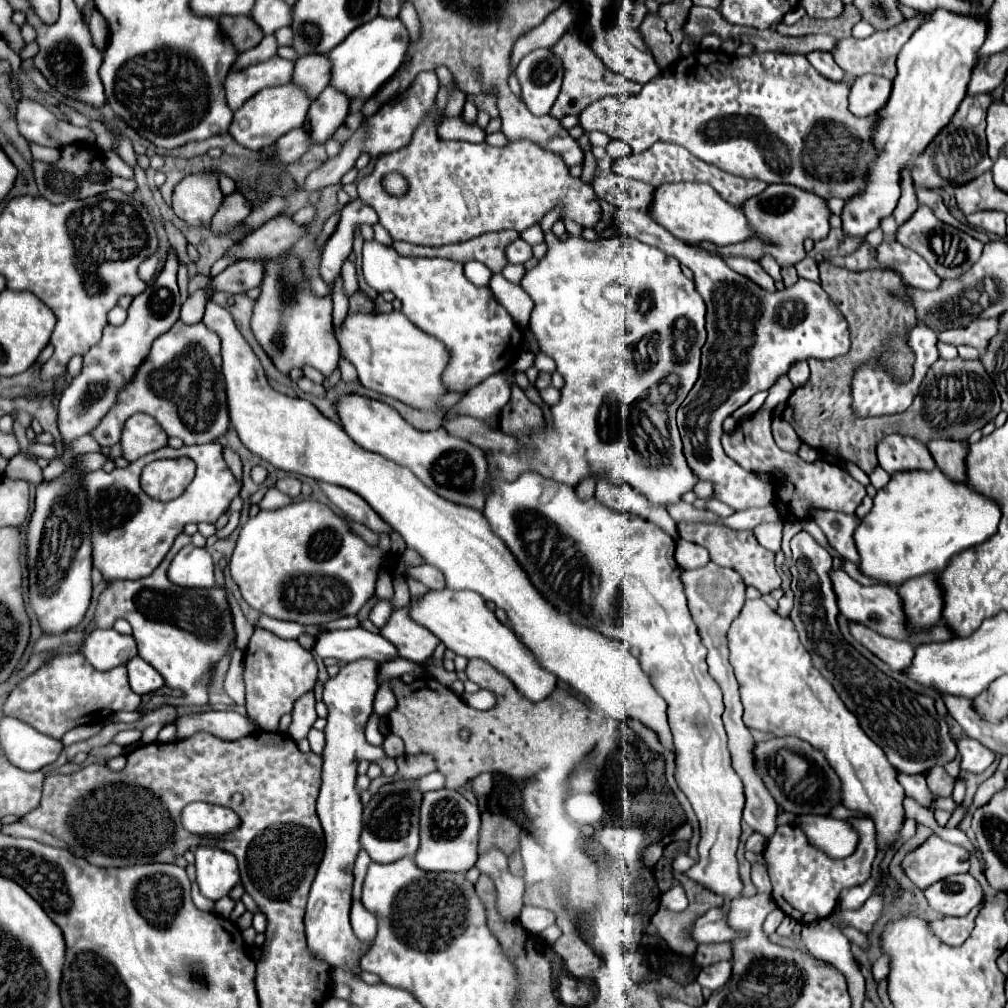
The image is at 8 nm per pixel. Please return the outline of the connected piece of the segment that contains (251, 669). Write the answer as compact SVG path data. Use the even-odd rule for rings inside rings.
M256 629L246 653L244 653L244 685L246 685L246 711L248 717L258 721L262 729L266 731L276 731L278 721L282 715L292 713L294 703L308 691L314 689L316 685L316 661L312 657L310 651L306 651L304 647L300 647L300 643L296 639L282 639L266 629Z

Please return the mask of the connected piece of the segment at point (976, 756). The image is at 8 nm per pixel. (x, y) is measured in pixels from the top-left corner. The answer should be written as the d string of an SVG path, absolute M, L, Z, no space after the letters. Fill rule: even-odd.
M970 737L958 741L958 753L960 753L960 767L970 773L982 773L994 761L990 749L982 747L982 743Z

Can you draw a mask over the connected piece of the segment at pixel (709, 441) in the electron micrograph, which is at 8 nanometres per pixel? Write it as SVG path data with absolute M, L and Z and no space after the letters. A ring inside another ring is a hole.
M620 209L616 213L616 227L620 227L620 231L628 237L666 251L666 255L676 257L680 263L692 269L698 293L704 297L708 307L708 341L702 347L700 377L684 403L678 407L676 419L684 443L684 455L700 479L710 479L714 483L716 499L728 503L736 511L760 507L760 479L738 467L738 463L724 453L720 443L722 421L740 405L750 401L752 395L770 389L780 375L788 373L792 363L810 357L834 359L844 355L846 349L850 349L848 323L844 315L818 283L798 279L796 285L786 287L784 291L764 291L750 279L732 271L720 257L684 245L664 227L658 227L658 223L654 223L654 219L642 211ZM720 307L740 307L738 319L730 323L720 315Z

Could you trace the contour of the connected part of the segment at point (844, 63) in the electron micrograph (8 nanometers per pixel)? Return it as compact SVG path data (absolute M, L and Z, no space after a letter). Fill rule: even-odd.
M920 17L916 19L906 19L902 25L890 29L890 31L876 31L872 37L868 39L842 39L836 43L832 57L834 61L842 67L842 71L850 77L858 77L858 75L866 75L866 73L874 73L874 75L882 75L888 79L894 79L896 75L896 57L898 57L898 49L910 39L910 35L918 29L920 25Z

